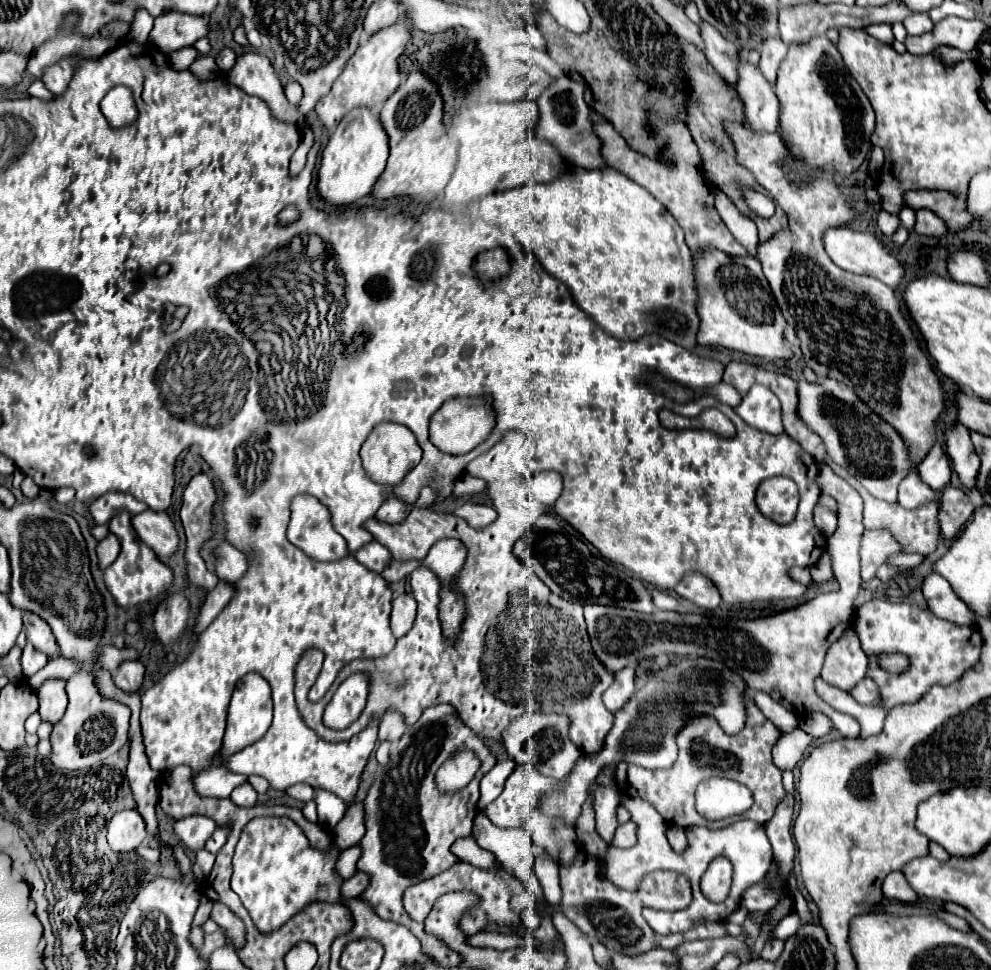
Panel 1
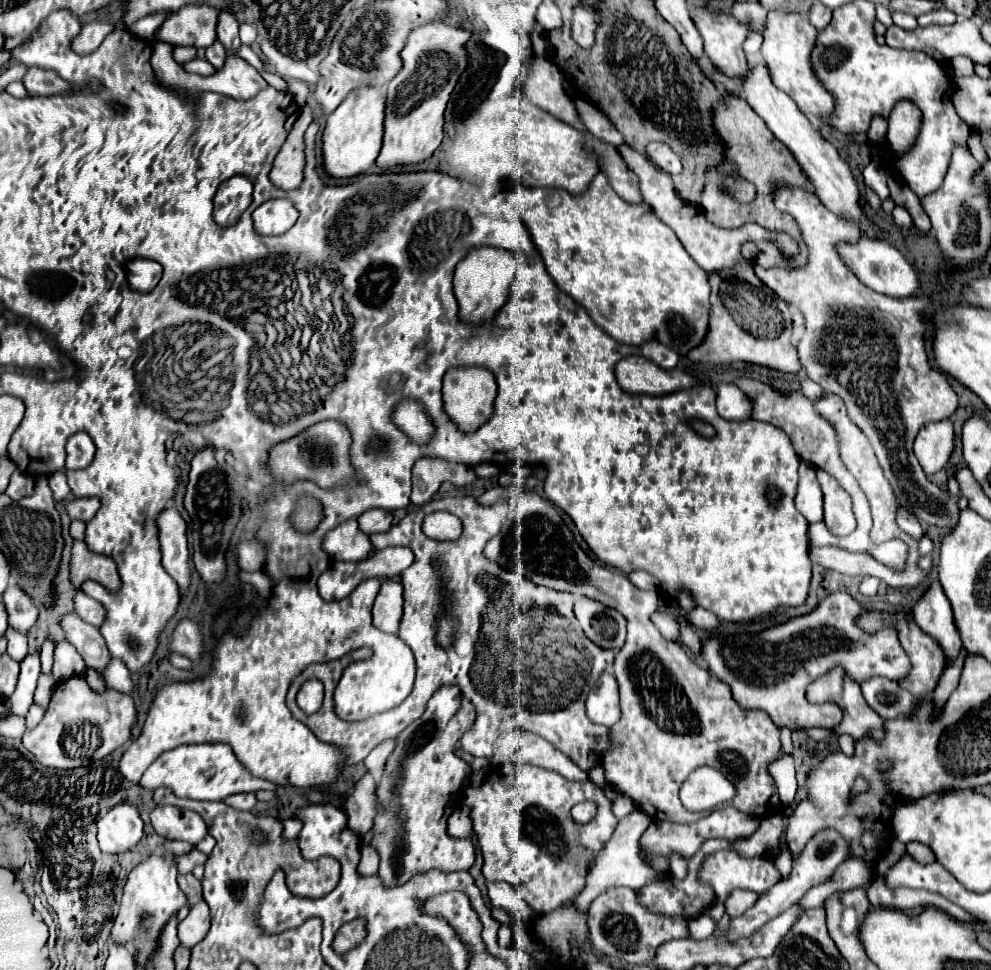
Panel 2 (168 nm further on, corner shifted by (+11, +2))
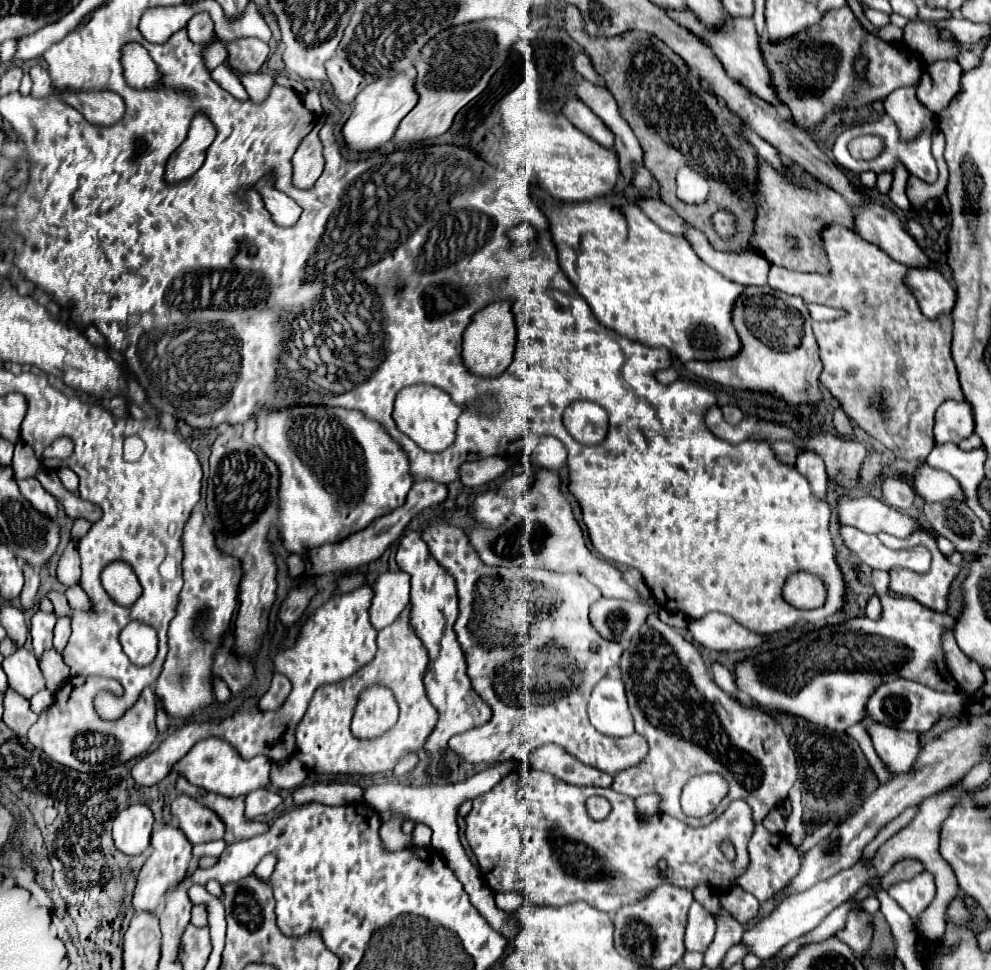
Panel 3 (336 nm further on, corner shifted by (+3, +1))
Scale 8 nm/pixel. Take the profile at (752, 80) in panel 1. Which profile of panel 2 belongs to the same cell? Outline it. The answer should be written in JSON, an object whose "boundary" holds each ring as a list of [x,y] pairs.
{"boundary":[[[695,10],[693,20],[705,38],[705,52],[711,58],[713,66],[721,74],[743,80],[749,74],[747,58],[743,54],[743,40],[747,38],[747,26],[737,22],[731,14],[709,14],[709,10]]]}

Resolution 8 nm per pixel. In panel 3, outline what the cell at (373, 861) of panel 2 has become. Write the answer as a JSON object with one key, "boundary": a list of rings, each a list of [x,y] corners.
{"boundary":[[[391,819],[381,825],[381,839],[389,851],[397,851],[401,847],[411,847],[411,837],[401,831],[401,819]]]}

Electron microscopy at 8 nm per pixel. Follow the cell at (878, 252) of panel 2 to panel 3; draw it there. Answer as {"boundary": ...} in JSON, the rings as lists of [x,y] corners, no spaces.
{"boundary":[[[909,269],[905,283],[913,291],[925,317],[937,319],[953,311],[957,291],[937,269]]]}

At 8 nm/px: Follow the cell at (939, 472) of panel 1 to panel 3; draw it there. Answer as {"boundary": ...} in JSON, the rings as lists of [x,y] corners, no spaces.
{"boundary":[[[947,399],[935,415],[935,441],[937,443],[959,443],[969,437],[975,429],[973,411],[967,399]]]}

